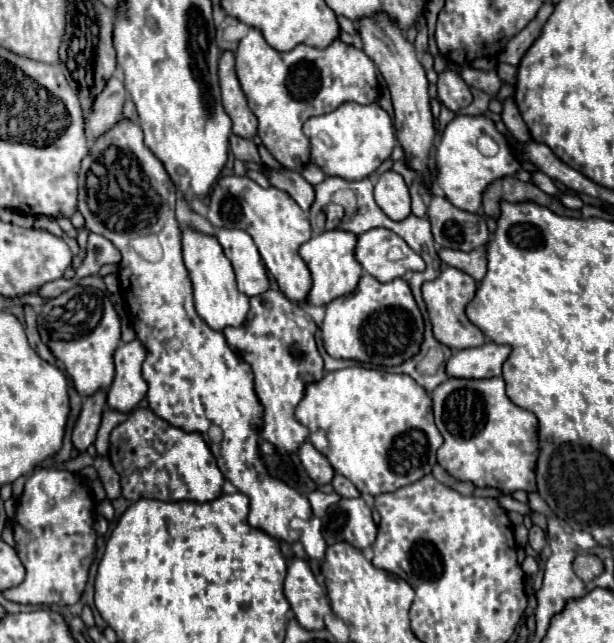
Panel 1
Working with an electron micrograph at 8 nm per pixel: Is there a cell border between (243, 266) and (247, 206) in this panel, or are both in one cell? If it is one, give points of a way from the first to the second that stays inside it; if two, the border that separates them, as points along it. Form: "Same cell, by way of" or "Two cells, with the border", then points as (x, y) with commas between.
Two cells, with the border (216, 232), (222, 228), (227, 228), (245, 230), (250, 234), (260, 251), (261, 259), (271, 278)

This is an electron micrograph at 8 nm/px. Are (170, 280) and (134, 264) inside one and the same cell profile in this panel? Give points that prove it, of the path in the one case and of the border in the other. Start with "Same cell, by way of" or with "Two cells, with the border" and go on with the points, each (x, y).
Same cell, by way of (163, 276)

